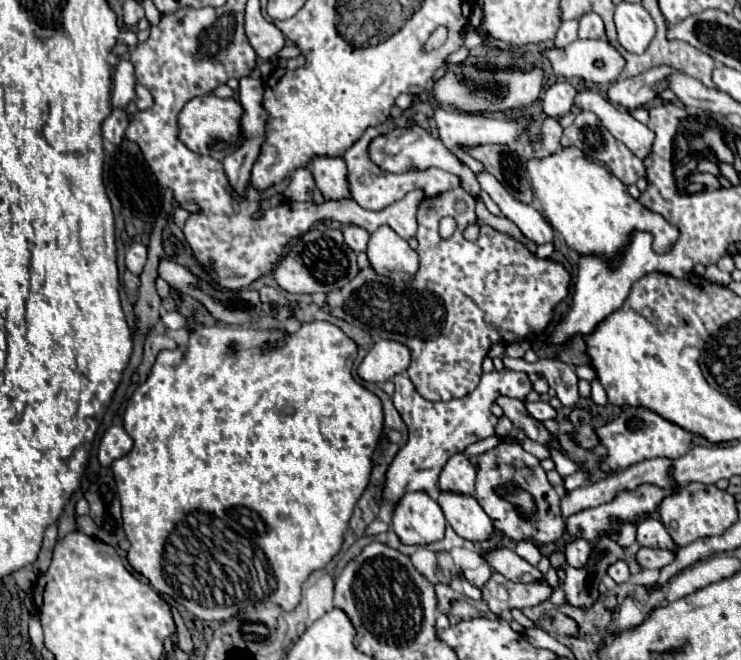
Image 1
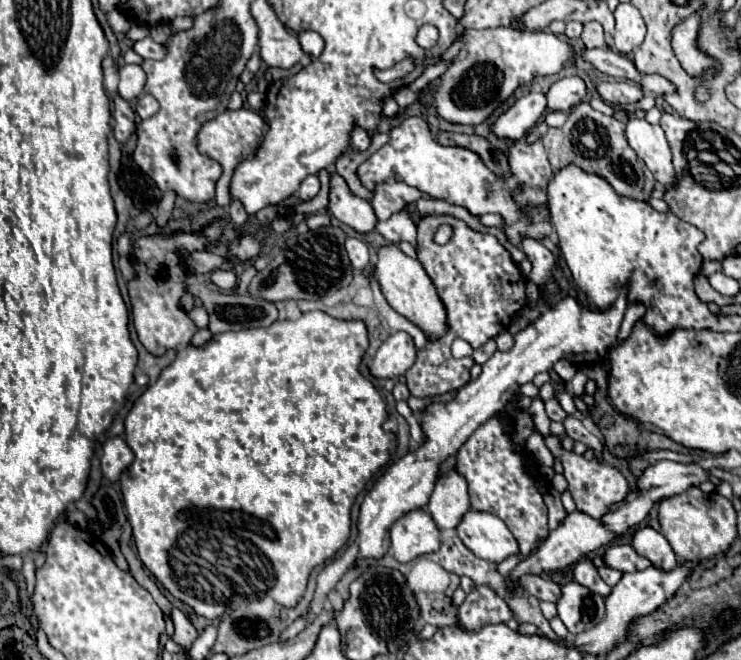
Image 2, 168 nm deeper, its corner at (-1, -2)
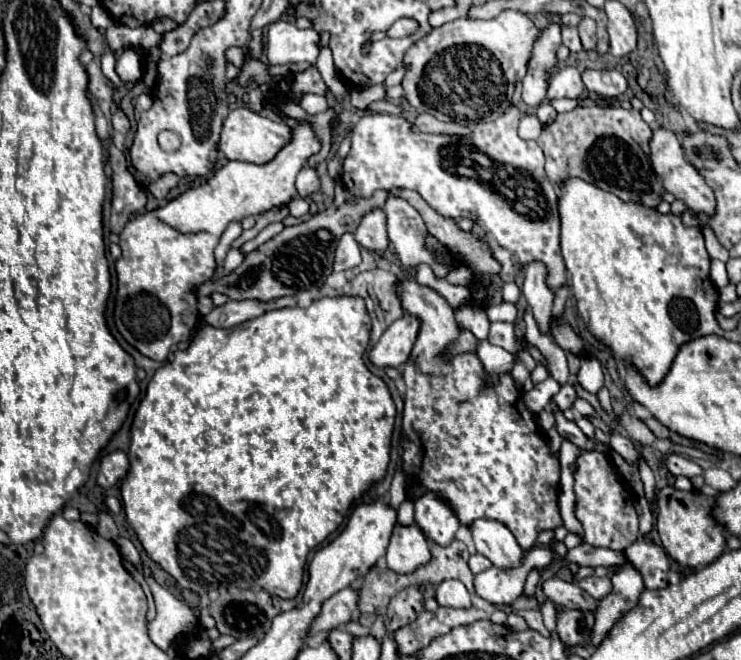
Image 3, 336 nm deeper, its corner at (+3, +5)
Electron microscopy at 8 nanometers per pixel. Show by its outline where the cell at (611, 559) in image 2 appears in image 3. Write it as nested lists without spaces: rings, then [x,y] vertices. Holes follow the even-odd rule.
[[[579,543],[575,549],[569,549],[563,557],[567,563],[577,563],[579,567],[609,567],[609,565],[625,565],[627,559],[623,553],[611,553],[611,549],[595,549],[593,545]]]

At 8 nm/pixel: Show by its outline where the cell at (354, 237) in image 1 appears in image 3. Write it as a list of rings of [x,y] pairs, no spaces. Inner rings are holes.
[[[345,233],[337,245],[335,251],[335,261],[333,261],[333,271],[347,271],[351,267],[357,267],[361,263],[361,253],[359,253],[359,243],[351,233]]]

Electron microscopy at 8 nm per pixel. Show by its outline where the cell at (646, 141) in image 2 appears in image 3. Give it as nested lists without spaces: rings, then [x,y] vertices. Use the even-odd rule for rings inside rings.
[[[655,129],[653,131],[653,139],[651,139],[651,165],[653,165],[655,173],[661,177],[663,187],[669,193],[673,193],[675,199],[683,201],[687,209],[691,209],[693,213],[703,215],[707,219],[715,215],[715,195],[713,195],[713,189],[705,183],[701,173],[691,163],[687,163],[675,133],[671,133],[667,129]]]

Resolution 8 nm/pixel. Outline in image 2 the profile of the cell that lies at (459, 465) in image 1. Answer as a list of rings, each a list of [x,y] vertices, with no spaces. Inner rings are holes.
[[[453,468],[439,476],[435,490],[429,498],[427,510],[431,512],[435,524],[443,528],[455,528],[461,516],[471,508],[467,480]]]

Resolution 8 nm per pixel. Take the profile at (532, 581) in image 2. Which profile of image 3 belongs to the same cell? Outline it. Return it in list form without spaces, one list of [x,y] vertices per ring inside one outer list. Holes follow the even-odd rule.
[[[557,577],[543,581],[545,595],[563,609],[579,609],[579,611],[595,611],[597,601],[583,593],[583,589],[577,583],[567,583]]]

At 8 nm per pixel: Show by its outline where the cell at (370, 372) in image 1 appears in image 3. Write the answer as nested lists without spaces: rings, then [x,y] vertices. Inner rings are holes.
[[[403,315],[397,319],[375,343],[369,359],[377,367],[403,367],[419,335],[419,319],[415,315]]]

